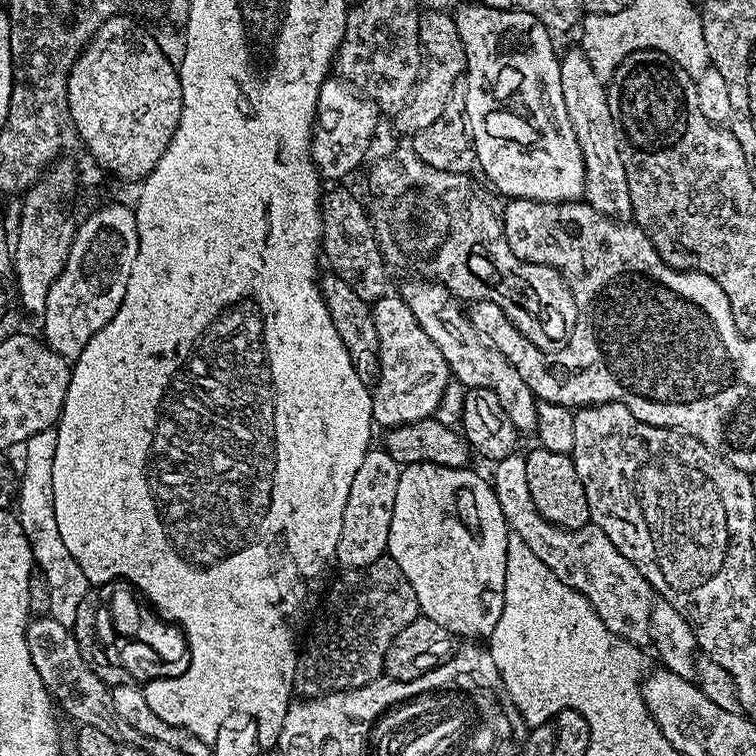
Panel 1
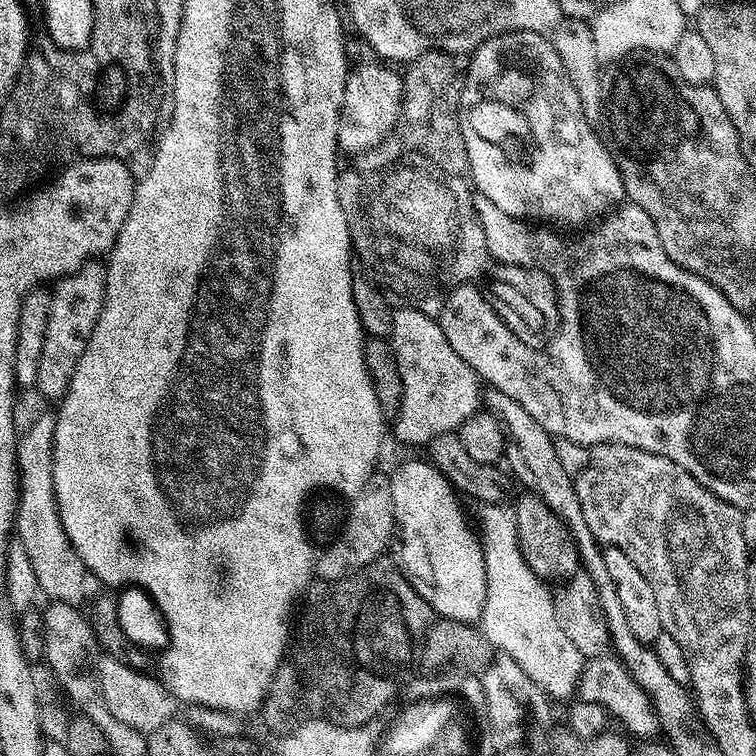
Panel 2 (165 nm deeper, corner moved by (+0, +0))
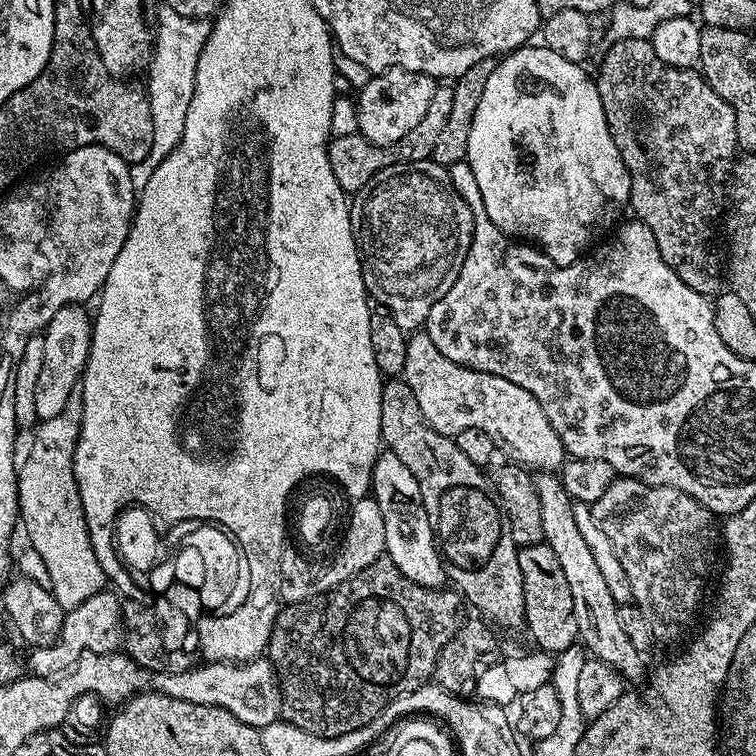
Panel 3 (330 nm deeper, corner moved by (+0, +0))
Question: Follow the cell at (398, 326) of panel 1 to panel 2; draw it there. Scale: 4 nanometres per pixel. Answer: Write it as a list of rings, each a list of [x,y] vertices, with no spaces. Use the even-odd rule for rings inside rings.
[[[400,306],[392,314],[392,334],[390,337],[392,353],[398,362],[398,374],[402,374],[402,402],[400,410],[394,417],[396,436],[404,444],[420,444],[427,446],[434,438],[447,432],[455,433],[466,418],[482,408],[482,381],[475,370],[458,354],[454,354],[454,346],[446,342],[446,334],[442,334],[439,319],[419,312],[411,306]]]

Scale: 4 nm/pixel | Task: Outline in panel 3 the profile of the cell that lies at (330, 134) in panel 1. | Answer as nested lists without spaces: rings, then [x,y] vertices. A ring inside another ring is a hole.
[[[387,68],[384,72],[369,75],[367,79],[360,97],[356,96],[354,100],[359,135],[379,148],[391,148],[408,136],[422,118],[426,118],[426,110],[430,110],[430,102],[434,102],[437,81],[421,72],[407,72],[401,68]]]

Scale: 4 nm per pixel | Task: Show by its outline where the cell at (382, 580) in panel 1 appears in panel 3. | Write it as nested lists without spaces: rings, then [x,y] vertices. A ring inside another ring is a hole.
[[[386,554],[378,557],[366,570],[358,571],[353,577],[346,578],[338,586],[334,586],[328,592],[320,593],[316,597],[306,598],[305,601],[297,604],[285,603],[276,616],[276,621],[270,634],[270,642],[266,649],[267,659],[271,660],[272,665],[276,668],[276,676],[280,680],[280,714],[285,724],[293,724],[296,728],[301,728],[304,732],[309,732],[315,736],[325,736],[334,738],[342,734],[350,734],[362,726],[366,726],[374,718],[378,718],[380,713],[385,711],[395,700],[400,700],[403,696],[411,697],[420,691],[425,684],[431,681],[429,668],[432,666],[432,660],[435,659],[436,651],[442,650],[450,638],[459,630],[462,623],[460,616],[460,604],[462,597],[459,591],[453,590],[448,586],[438,588],[427,588],[418,582],[410,582],[398,566],[394,566],[392,559]]]

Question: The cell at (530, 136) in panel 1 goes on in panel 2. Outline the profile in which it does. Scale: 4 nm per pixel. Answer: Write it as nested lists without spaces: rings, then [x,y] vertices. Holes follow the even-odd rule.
[[[504,32],[501,36],[492,36],[486,42],[478,45],[475,52],[471,53],[469,60],[472,61],[468,64],[468,72],[466,71],[464,76],[464,89],[460,95],[460,125],[462,126],[462,138],[466,138],[470,180],[479,195],[490,198],[490,202],[494,202],[494,206],[498,206],[498,210],[506,210],[506,214],[519,220],[529,222],[561,220],[564,224],[585,223],[584,225],[611,213],[625,199],[624,183],[620,177],[618,166],[612,155],[608,153],[607,143],[601,137],[600,140],[596,137],[596,132],[592,129],[595,128],[593,121],[584,117],[582,102],[578,102],[578,90],[574,90],[574,86],[562,66],[562,58],[558,58],[551,39],[547,35],[539,32]]]

